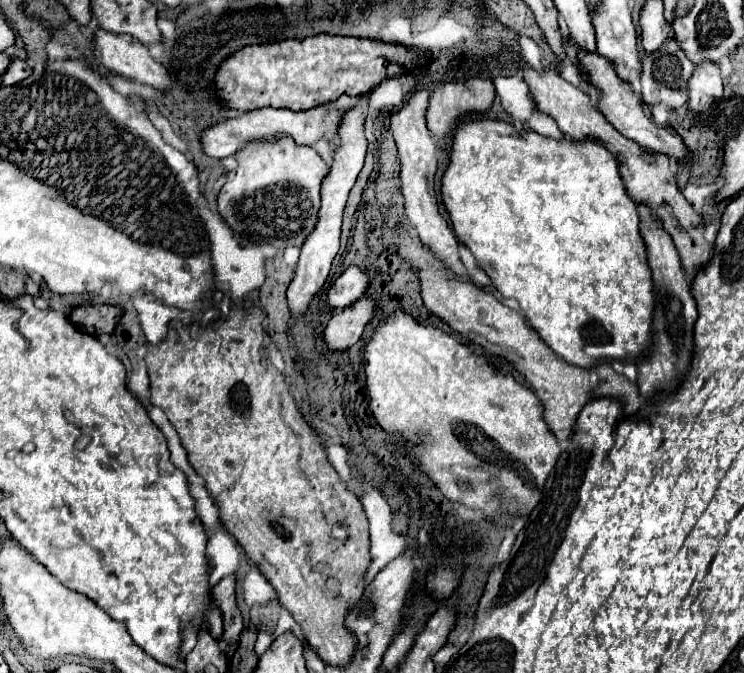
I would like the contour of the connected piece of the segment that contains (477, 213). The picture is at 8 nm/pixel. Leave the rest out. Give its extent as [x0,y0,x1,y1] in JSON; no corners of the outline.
[441,118,655,368]

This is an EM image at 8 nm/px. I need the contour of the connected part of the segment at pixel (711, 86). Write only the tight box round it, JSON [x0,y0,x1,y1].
[689,60,723,112]

